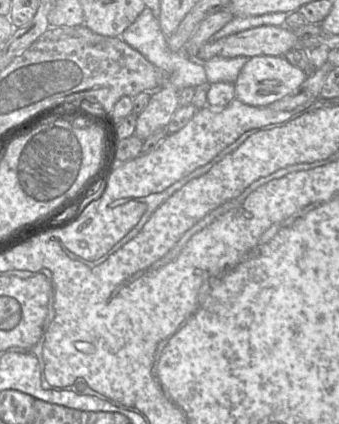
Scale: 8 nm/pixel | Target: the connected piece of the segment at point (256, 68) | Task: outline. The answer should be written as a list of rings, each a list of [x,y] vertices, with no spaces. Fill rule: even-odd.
[[[255,56],[247,60],[234,83],[235,100],[250,106],[268,106],[294,92],[307,76],[284,56]]]

